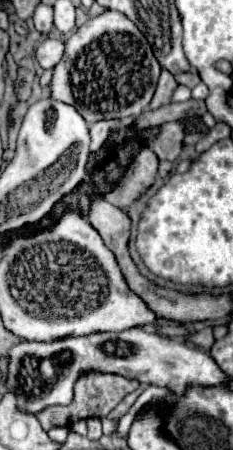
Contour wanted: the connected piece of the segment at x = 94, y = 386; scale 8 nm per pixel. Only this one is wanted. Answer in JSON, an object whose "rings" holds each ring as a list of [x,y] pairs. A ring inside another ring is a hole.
{"rings":[[[88,371],[84,375],[78,377],[76,385],[74,385],[74,399],[72,403],[68,405],[50,405],[46,409],[42,409],[40,413],[36,413],[36,419],[40,421],[40,425],[48,431],[56,425],[72,425],[80,419],[88,419],[88,417],[104,417],[108,415],[128,393],[136,391],[138,389],[138,381],[132,381],[132,379],[126,379],[122,375],[116,375],[116,373],[100,373],[100,371]]]}

